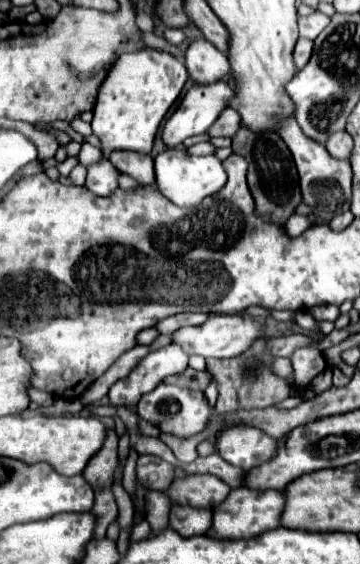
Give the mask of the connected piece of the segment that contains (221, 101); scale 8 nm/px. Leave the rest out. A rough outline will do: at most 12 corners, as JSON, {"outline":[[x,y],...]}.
{"outline":[[223,80],[195,84],[161,130],[165,146],[205,134],[227,108]]}

